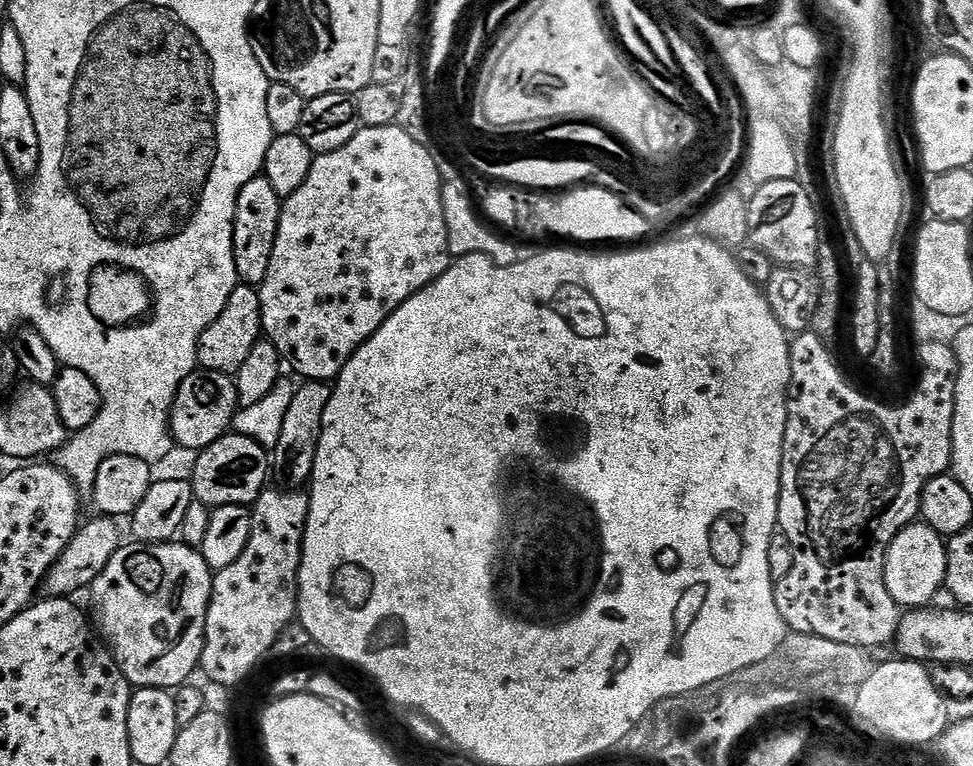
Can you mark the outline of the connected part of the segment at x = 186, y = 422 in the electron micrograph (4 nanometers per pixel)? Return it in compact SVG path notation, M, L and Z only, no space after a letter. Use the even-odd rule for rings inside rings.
M191 372L176 392L172 412L168 416L172 439L179 447L181 444L184 448L195 450L208 448L231 429L237 411L236 382L233 377L221 372Z

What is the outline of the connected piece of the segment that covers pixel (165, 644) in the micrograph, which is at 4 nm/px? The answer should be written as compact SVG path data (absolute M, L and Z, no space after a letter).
M178 540L147 545L134 542L129 545L121 545L90 586L92 622L132 687L175 690L183 687L192 678L194 670L199 669L214 573L199 549L188 547Z

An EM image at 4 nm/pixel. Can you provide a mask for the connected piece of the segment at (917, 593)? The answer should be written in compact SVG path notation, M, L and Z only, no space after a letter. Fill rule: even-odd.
M913 522L896 535L887 550L884 577L887 590L896 604L910 610L927 607L945 585L948 565L945 539L923 522Z

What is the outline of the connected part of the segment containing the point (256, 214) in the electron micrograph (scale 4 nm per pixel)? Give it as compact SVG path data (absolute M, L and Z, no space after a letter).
M262 174L242 186L234 214L234 266L239 283L259 286L266 278L266 270L270 270L270 258L274 254L281 207L282 198L274 194L274 186L270 186Z

